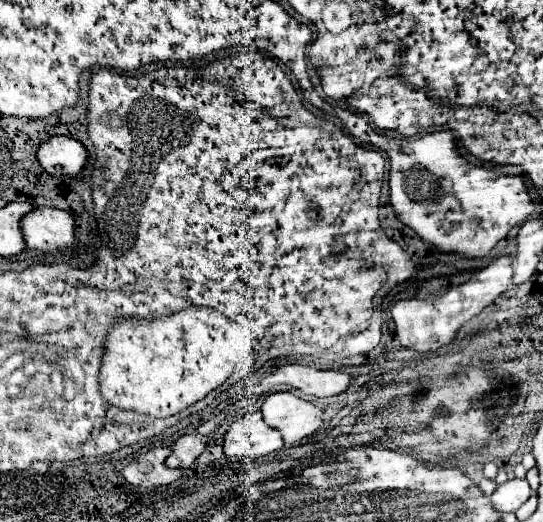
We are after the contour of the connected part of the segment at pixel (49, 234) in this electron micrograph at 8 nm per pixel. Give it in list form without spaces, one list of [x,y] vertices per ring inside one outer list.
[[[37,207],[21,219],[21,231],[29,249],[55,251],[75,245],[73,217],[55,207]]]

